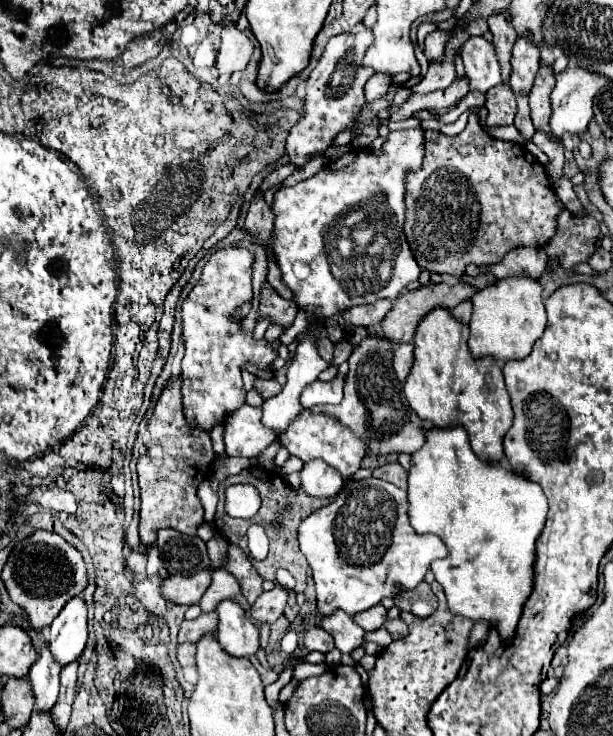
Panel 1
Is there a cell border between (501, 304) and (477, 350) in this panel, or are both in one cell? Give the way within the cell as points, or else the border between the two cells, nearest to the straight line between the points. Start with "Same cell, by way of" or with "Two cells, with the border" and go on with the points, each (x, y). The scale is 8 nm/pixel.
Same cell, by way of (495, 329)

